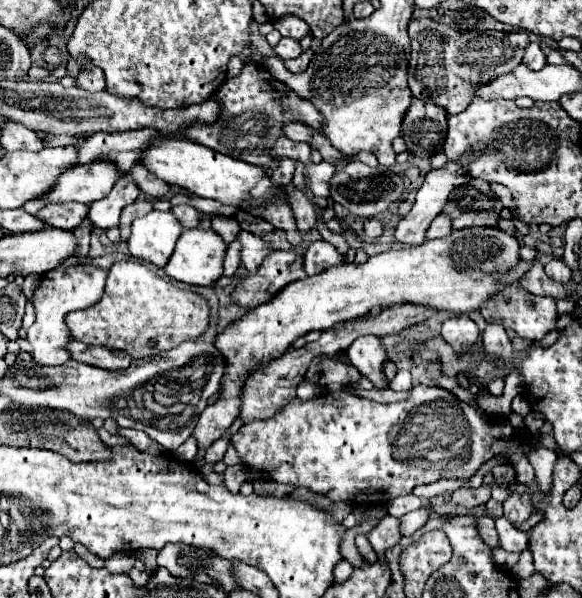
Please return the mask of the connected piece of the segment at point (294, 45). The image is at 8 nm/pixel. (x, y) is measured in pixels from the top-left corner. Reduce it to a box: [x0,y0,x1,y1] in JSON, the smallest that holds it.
[274,37,302,59]

